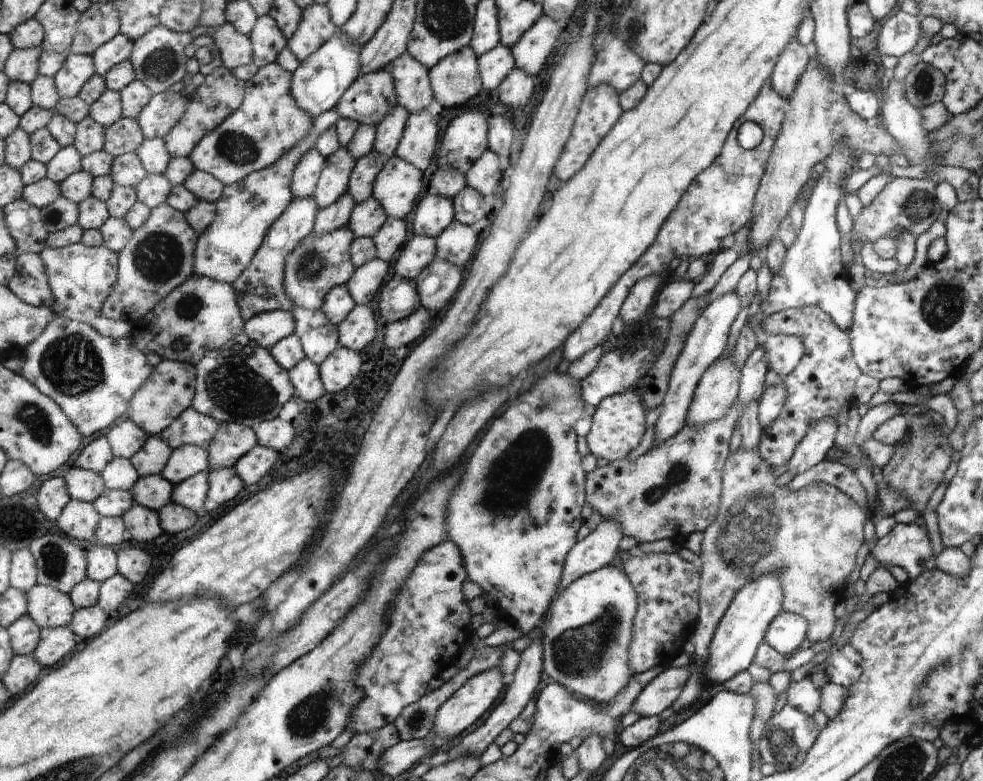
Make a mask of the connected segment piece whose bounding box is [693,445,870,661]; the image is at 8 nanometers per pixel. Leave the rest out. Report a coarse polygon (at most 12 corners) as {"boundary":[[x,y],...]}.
{"boundary":[[758,446],[703,530],[706,658],[745,584],[776,574],[810,642],[834,636],[870,510],[780,486]]}

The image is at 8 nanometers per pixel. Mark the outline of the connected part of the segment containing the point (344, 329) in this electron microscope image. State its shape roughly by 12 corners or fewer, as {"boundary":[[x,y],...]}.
{"boundary":[[369,305],[337,324],[340,344],[360,352],[376,338]]}

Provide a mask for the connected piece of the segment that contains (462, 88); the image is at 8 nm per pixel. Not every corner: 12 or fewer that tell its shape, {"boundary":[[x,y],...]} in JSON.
{"boundary":[[468,46],[429,69],[438,109],[480,92],[479,62]]}

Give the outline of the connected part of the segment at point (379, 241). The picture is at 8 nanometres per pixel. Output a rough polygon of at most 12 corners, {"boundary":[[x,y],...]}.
{"boundary":[[388,217],[372,239],[377,258],[393,263],[407,240],[404,219]]}

